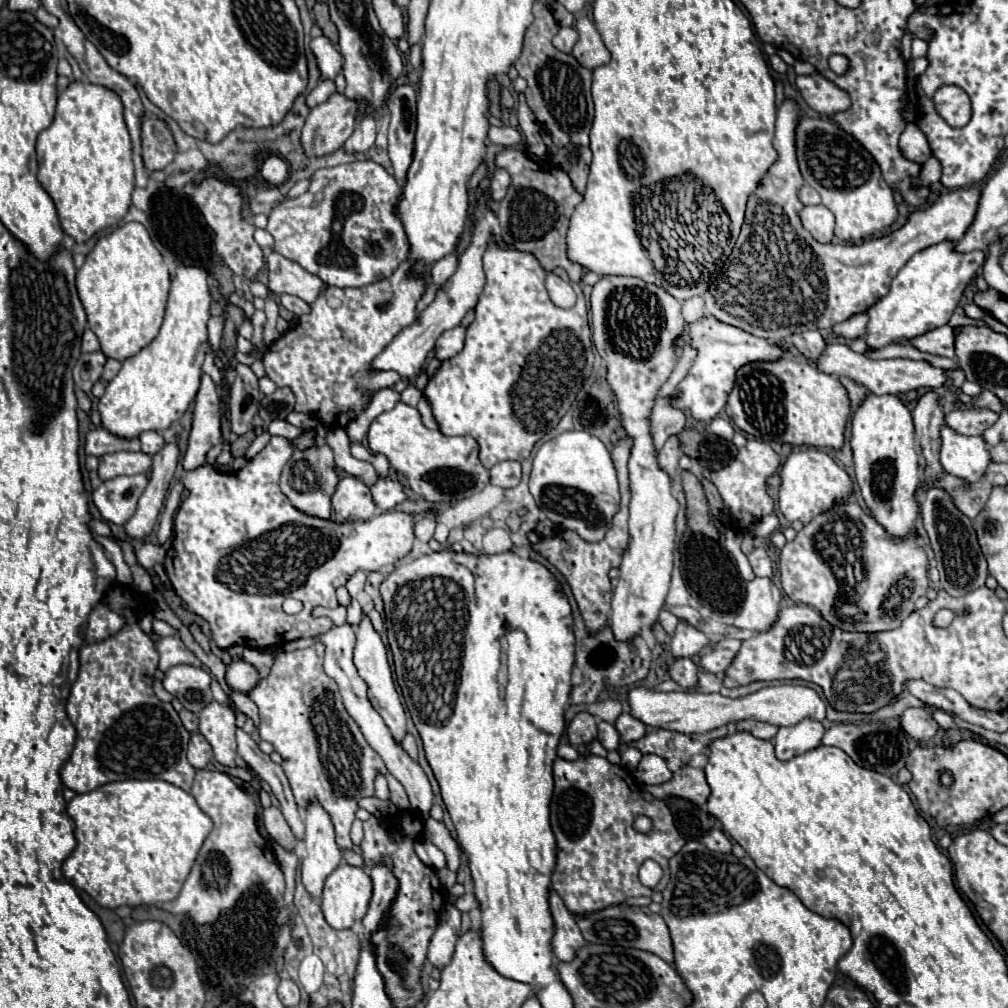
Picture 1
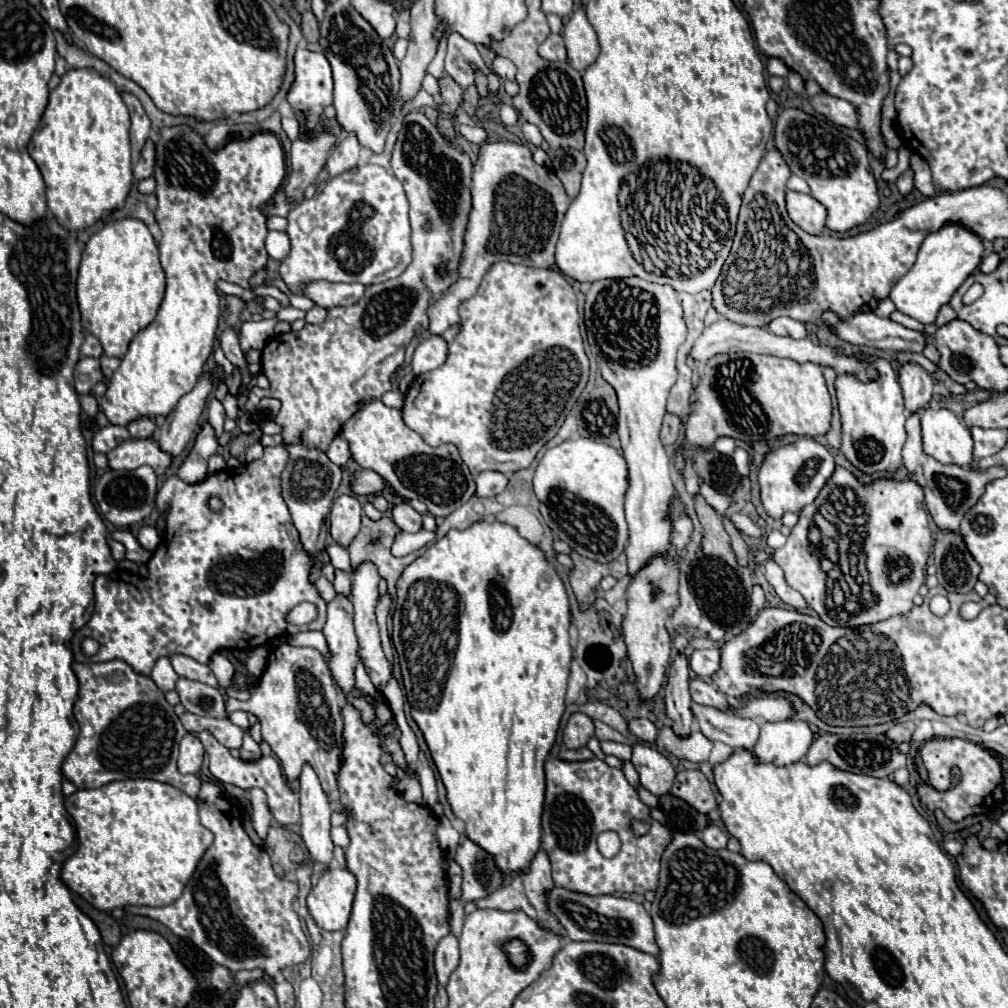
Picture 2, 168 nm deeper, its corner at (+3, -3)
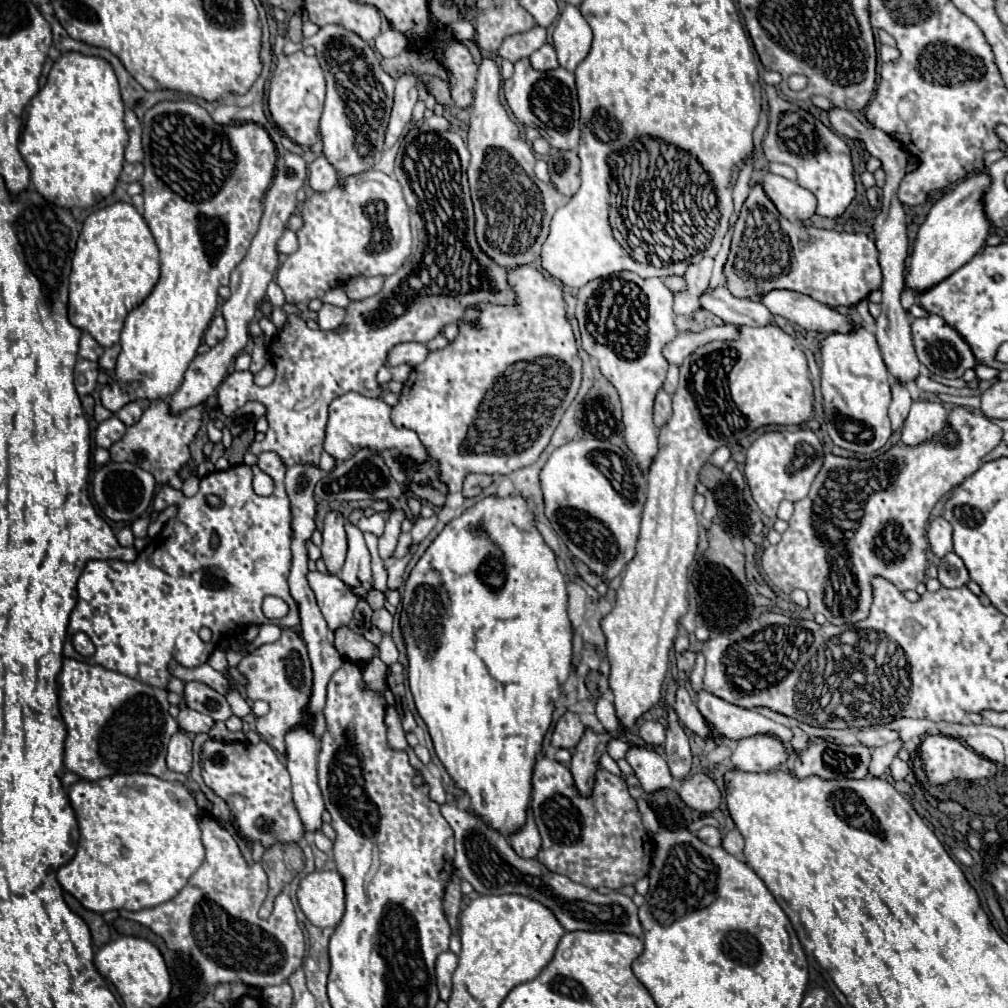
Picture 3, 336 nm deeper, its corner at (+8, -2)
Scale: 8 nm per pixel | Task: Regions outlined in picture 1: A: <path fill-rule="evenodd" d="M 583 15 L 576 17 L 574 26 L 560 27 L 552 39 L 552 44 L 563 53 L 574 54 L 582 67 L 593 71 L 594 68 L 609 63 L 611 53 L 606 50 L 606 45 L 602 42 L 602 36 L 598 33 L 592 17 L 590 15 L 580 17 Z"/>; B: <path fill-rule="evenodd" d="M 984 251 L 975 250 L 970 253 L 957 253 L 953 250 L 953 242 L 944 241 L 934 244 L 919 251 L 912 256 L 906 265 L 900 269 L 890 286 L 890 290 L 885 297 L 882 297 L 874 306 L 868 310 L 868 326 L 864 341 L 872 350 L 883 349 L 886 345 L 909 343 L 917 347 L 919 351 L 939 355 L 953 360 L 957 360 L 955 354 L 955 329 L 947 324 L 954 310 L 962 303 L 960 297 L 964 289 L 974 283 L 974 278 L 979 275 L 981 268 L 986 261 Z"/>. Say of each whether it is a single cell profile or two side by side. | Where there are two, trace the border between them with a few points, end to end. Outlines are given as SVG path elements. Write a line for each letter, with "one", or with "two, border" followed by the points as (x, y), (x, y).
A: two, border (574, 25), (578, 37), (573, 44), (573, 53)
B: two, border (946, 324), (928, 330), (909, 341)

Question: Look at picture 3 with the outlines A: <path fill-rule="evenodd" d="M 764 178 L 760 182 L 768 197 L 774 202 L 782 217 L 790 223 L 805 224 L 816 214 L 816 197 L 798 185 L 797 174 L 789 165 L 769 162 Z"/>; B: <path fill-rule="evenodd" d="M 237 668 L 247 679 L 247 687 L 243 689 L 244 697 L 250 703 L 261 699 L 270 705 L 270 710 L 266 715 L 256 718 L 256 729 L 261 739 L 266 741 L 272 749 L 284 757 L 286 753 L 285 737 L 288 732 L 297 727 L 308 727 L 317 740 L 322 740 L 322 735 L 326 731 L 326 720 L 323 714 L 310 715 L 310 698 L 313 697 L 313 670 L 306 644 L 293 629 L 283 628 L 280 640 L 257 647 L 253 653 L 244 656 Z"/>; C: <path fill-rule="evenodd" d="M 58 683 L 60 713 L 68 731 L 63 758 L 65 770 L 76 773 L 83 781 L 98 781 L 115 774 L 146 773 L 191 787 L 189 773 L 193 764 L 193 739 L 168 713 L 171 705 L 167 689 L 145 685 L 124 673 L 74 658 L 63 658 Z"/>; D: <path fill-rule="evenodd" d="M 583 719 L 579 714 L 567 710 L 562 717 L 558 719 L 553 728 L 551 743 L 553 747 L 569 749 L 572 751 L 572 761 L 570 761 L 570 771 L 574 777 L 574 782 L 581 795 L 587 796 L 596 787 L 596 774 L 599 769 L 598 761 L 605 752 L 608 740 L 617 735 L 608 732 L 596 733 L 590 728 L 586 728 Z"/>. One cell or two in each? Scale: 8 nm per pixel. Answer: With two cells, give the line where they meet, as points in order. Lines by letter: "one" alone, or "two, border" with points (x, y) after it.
A: two, border (767, 170), (791, 180), (796, 180)
B: one
C: two, border (181, 730), (168, 741), (165, 761), (170, 769), (182, 772), (188, 776)
D: two, border (587, 728), (579, 740), (572, 751)

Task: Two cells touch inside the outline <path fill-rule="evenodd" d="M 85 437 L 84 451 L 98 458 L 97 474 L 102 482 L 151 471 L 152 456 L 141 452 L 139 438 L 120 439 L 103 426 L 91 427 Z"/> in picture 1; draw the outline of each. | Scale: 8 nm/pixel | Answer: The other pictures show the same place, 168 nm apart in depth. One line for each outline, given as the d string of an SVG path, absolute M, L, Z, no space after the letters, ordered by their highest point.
M103 426L91 427L90 432L85 437L84 451L87 456L100 458L114 452L141 452L139 438L120 439Z
M121 451L98 458L97 474L104 482L114 477L146 474L151 471L151 467L151 455Z

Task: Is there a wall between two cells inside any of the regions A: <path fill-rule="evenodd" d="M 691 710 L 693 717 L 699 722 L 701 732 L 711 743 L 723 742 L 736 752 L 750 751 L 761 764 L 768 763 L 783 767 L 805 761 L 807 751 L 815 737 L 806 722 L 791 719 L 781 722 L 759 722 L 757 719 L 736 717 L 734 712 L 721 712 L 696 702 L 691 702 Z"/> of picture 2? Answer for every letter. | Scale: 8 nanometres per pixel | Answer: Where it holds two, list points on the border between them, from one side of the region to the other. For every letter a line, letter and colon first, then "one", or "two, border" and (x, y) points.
A: two, border (761, 722), (758, 738), (751, 750)

